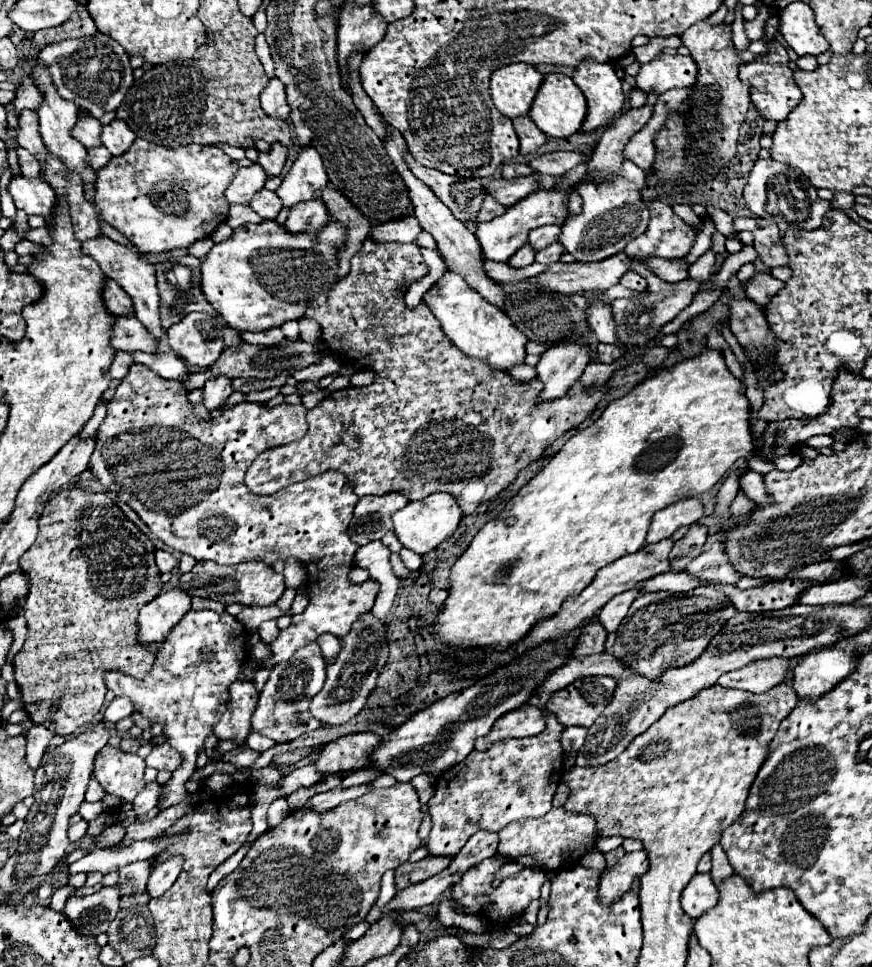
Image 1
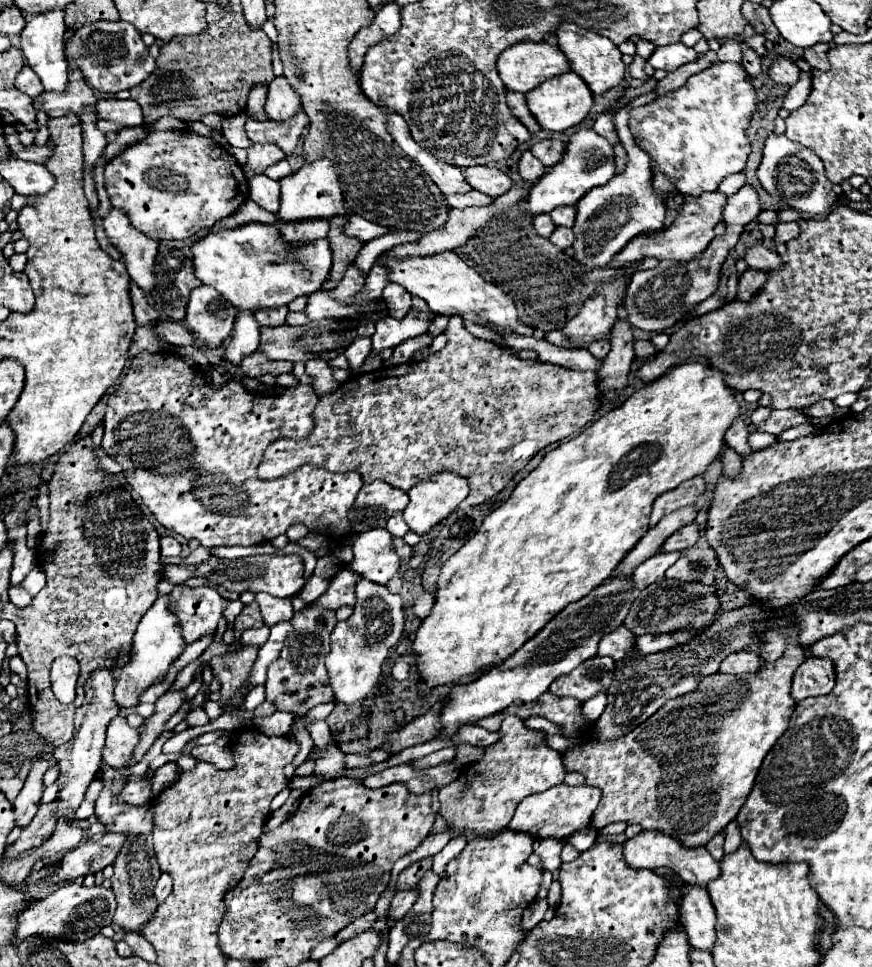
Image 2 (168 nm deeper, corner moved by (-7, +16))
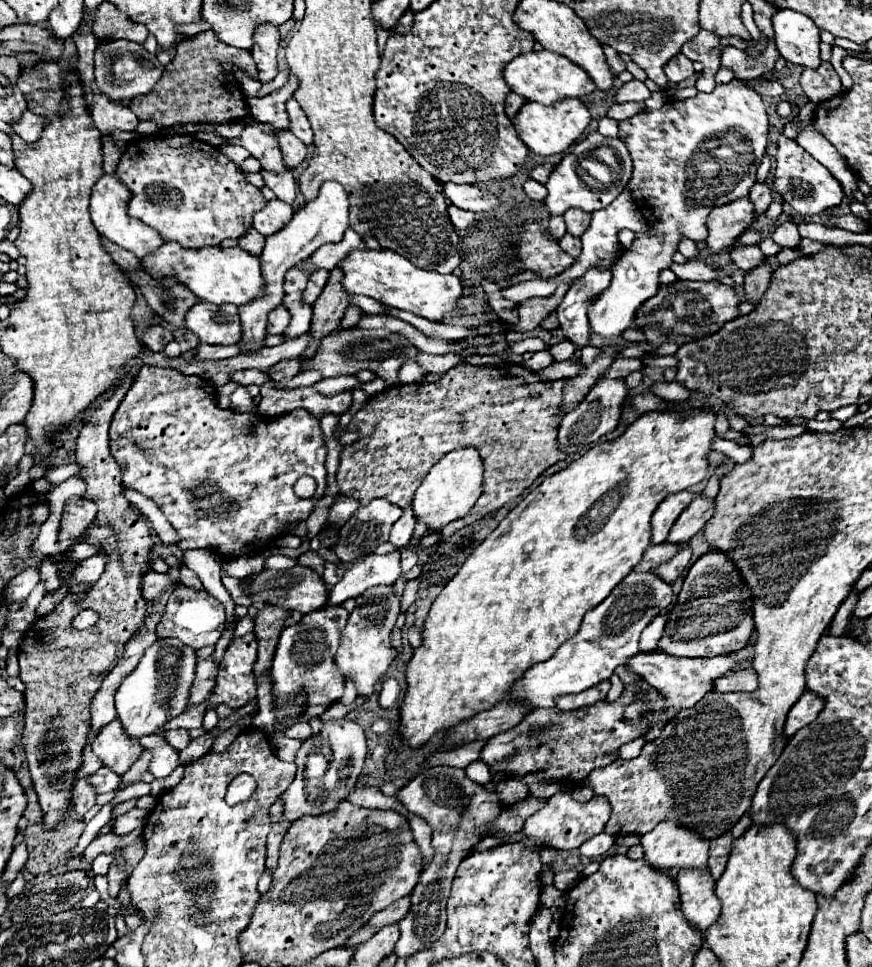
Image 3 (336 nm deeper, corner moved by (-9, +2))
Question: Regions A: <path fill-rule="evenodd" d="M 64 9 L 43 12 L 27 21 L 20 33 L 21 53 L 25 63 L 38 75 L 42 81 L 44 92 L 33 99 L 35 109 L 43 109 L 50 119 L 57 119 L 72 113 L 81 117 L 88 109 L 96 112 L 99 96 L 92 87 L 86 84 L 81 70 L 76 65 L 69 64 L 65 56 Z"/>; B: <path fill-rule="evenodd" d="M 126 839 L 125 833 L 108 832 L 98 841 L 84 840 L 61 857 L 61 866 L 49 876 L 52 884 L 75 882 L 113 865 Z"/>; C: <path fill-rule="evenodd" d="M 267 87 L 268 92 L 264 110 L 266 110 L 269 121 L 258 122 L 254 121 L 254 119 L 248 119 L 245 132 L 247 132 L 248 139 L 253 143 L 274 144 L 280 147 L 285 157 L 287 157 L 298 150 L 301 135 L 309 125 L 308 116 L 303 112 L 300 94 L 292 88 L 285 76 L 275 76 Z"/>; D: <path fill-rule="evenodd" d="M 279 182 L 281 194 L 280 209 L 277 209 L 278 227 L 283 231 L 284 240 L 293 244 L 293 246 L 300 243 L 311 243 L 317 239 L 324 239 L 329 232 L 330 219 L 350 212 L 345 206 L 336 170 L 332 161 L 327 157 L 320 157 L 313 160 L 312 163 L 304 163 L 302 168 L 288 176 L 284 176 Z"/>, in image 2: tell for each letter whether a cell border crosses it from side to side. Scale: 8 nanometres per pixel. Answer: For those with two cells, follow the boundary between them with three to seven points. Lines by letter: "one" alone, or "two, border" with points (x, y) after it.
A: two, border (69, 64), (67, 66), (67, 88), (60, 92), (44, 91)
B: one
C: two, border (302, 111), (300, 110), (292, 114), (285, 120), (269, 121)
D: two, border (329, 220), (327, 218), (307, 218), (278, 223)

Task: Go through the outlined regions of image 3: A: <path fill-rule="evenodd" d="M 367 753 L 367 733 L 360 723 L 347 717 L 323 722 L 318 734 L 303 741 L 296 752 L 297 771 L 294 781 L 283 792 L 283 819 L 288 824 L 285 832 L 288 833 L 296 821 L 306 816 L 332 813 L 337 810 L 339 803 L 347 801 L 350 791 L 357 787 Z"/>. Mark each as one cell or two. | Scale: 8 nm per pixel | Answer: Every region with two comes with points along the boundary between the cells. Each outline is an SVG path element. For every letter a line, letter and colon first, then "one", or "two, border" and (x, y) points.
A: one

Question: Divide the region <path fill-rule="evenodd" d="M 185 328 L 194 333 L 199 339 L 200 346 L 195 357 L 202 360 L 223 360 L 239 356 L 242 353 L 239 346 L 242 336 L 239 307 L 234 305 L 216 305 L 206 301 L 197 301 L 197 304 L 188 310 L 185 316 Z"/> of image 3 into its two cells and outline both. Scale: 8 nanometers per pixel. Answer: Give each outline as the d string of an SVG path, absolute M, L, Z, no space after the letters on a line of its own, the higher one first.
M199 300L188 310L185 328L194 333L200 343L210 345L239 345L243 333L239 307Z
M200 343L197 352L195 352L195 357L200 358L202 360L214 361L230 359L234 356L239 356L239 354L241 353L241 348L237 344L231 346L224 346Z

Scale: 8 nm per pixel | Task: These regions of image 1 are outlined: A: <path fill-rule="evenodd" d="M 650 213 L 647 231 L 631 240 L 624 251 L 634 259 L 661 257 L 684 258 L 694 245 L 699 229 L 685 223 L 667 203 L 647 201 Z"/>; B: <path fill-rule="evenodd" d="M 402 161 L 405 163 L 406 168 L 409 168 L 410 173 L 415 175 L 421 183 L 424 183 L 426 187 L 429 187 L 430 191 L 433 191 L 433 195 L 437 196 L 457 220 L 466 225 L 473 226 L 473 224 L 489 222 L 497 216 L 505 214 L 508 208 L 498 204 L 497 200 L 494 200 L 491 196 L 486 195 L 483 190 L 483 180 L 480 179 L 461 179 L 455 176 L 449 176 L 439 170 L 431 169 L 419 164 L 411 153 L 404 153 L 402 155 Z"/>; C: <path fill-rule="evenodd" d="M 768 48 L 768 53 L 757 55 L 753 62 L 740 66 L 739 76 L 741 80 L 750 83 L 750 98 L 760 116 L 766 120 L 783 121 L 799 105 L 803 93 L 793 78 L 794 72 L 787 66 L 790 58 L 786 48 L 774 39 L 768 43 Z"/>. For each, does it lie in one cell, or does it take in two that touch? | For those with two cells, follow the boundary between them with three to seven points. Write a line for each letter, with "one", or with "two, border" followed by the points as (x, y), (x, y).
A: one
B: two, border (485, 194), (482, 204), (473, 216), (474, 223)
C: one

